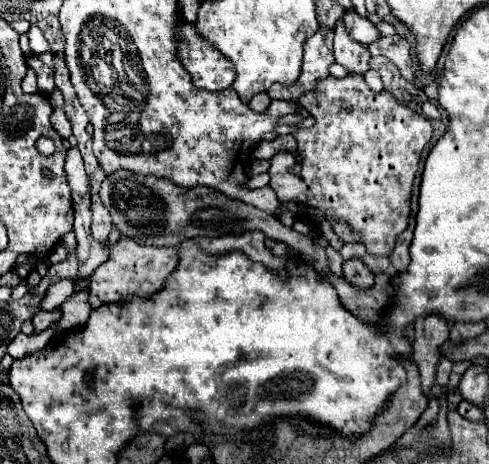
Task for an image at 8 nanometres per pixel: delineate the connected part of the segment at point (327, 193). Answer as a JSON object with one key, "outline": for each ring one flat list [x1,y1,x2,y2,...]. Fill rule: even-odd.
{"outline":[[350,74,342,80,328,76,318,82,316,90,300,96,298,102,316,120,314,126,294,132,298,140,298,152,302,156,302,170,298,174,280,170,278,174,270,176,272,190,282,204,298,202,320,210,340,240,364,242,370,254,390,256,396,236,408,226,412,182,422,150,432,138,430,122,422,114,416,114,408,106,400,104,388,90,372,92,360,74]]}

